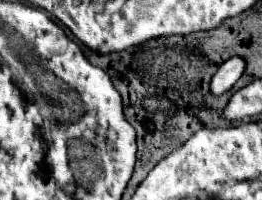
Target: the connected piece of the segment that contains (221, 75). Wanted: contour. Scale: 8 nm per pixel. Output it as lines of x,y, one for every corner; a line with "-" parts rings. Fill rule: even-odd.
232,57
232,59
224,61
210,79
210,95
220,97
226,91
230,91
232,85
242,77
244,67
246,67
246,63
242,57

